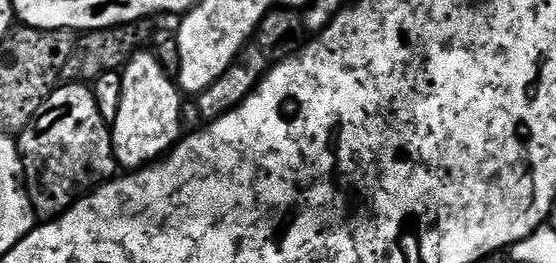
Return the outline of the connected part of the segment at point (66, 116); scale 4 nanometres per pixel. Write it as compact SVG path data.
M66 83L56 87L35 120L17 136L27 192L36 216L43 221L63 215L81 196L117 174L111 128L97 109L94 90L88 84Z

